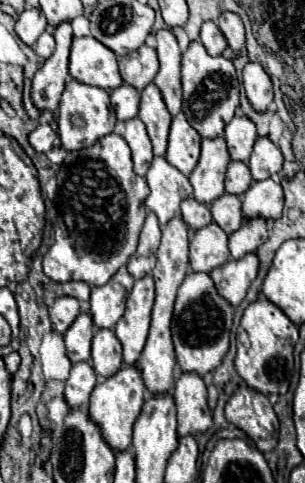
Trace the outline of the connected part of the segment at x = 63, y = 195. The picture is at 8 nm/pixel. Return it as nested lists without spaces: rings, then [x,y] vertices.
[[[112,132],[88,148],[68,152],[56,174],[56,180],[58,190],[54,202],[60,216],[54,216],[54,244],[44,256],[44,274],[60,284],[68,280],[84,280],[90,286],[106,284],[110,276],[126,266],[128,258],[136,252],[138,234],[148,214],[148,210],[144,208],[144,198],[148,196],[146,178],[134,172],[132,152],[128,150],[124,138]]]

